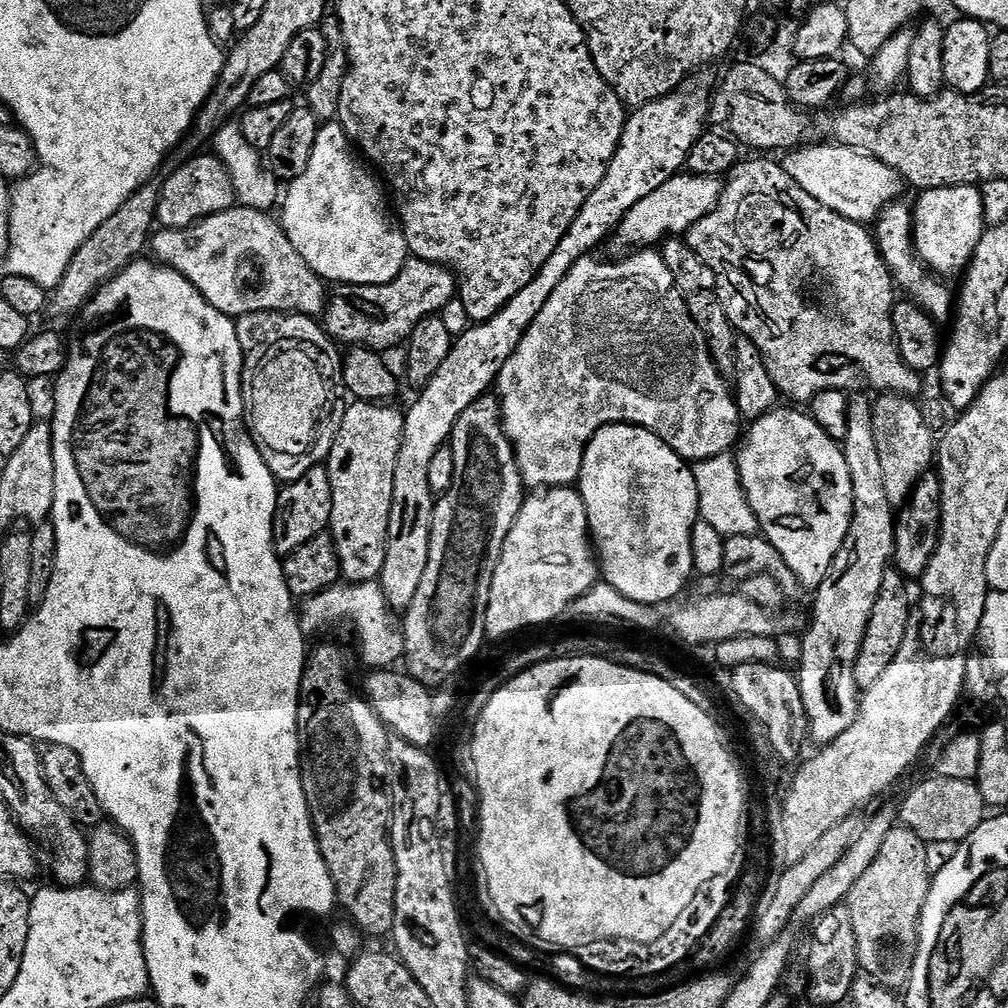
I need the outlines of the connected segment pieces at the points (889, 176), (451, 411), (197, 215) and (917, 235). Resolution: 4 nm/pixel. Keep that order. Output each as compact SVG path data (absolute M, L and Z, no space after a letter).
M835 142L820 143L824 144L789 151L785 155L788 157L782 160L786 174L790 174L810 198L818 198L818 202L834 214L865 226L879 220L880 211L901 199L900 191L906 184L893 168L857 148L847 148Z
M701 70L687 77L680 83L680 87L676 91L657 100L651 100L649 104L643 104L625 119L624 133L618 142L618 150L614 154L602 182L598 182L594 194L590 194L590 198L586 198L582 210L578 210L574 222L570 222L562 242L558 242L558 246L554 246L554 254L550 254L550 258L546 258L542 270L538 270L538 274L534 274L530 283L518 294L514 294L514 298L510 298L510 302L506 302L506 306L502 306L502 310L498 314L494 314L494 318L473 323L461 336L453 339L450 354L446 354L446 362L442 362L442 366L438 366L438 374L434 374L434 378L430 378L430 382L419 389L417 396L420 397L409 408L406 408L402 446L398 450L398 462L394 466L394 498L390 510L386 562L382 566L382 574L379 578L380 586L385 592L386 602L393 613L403 614L408 611L410 602L414 602L414 594L418 594L422 573L426 571L426 558L430 554L432 512L436 509L436 500L430 490L430 462L434 459L434 454L438 454L438 450L451 441L452 431L460 415L466 410L470 410L473 402L480 399L495 385L502 366L506 366L510 354L514 354L514 350L518 350L518 342L522 342L522 338L528 327L534 322L534 318L538 318L538 314L542 314L542 306L546 306L546 302L550 302L550 294L554 294L554 290L558 290L562 278L566 278L566 274L570 274L570 270L580 260L591 257L595 253L592 251L607 236L609 239L615 233L622 218L626 218L626 214L634 206L638 206L638 202L642 202L642 198L654 194L654 190L658 190L658 186L662 186L662 182L681 175L682 169L688 163L688 155L694 142L698 142L698 138L703 136L706 131L704 120L706 124L706 113L709 111L714 91L714 80L711 80L707 76L708 74L707 71Z
M197 154L191 160L185 160L168 176L168 181L160 184L160 201L156 219L161 229L192 228L199 220L210 218L214 214L226 211L237 203L236 187L215 154Z
M959 184L949 188L930 188L921 191L919 196L912 218L916 255L925 269L931 270L937 277L948 278L951 272L963 273L986 231L980 188L975 184Z

